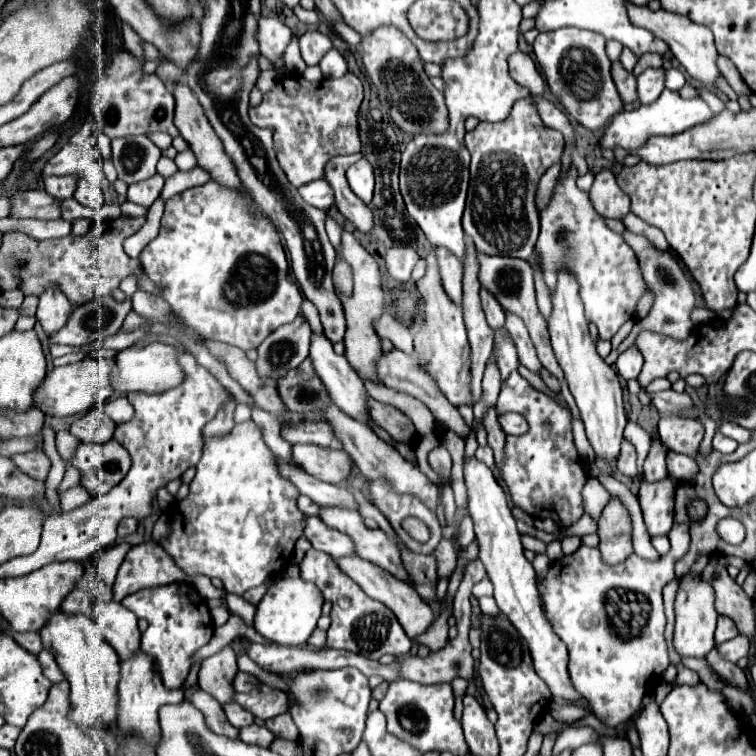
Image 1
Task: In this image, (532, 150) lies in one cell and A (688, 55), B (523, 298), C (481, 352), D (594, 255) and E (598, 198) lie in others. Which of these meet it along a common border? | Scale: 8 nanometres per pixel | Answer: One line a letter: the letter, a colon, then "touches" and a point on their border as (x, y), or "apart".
A: apart
B: touches (503, 255)
C: touches (473, 244)
D: touches (538, 235)
E: apart

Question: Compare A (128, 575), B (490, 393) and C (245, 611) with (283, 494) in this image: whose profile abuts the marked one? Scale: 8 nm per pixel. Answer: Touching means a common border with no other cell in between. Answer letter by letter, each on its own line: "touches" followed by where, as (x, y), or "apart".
A: touches (172, 560)
B: apart
C: touches (235, 594)

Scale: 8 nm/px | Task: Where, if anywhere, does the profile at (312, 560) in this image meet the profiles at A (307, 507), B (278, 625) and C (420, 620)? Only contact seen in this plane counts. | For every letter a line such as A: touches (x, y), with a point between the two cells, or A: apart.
A: apart
B: touches (315, 586)
C: touches (372, 598)

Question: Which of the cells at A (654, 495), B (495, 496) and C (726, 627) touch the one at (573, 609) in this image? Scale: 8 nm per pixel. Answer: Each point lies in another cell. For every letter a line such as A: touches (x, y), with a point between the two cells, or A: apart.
A: touches (670, 528)
B: touches (563, 642)
C: apart

